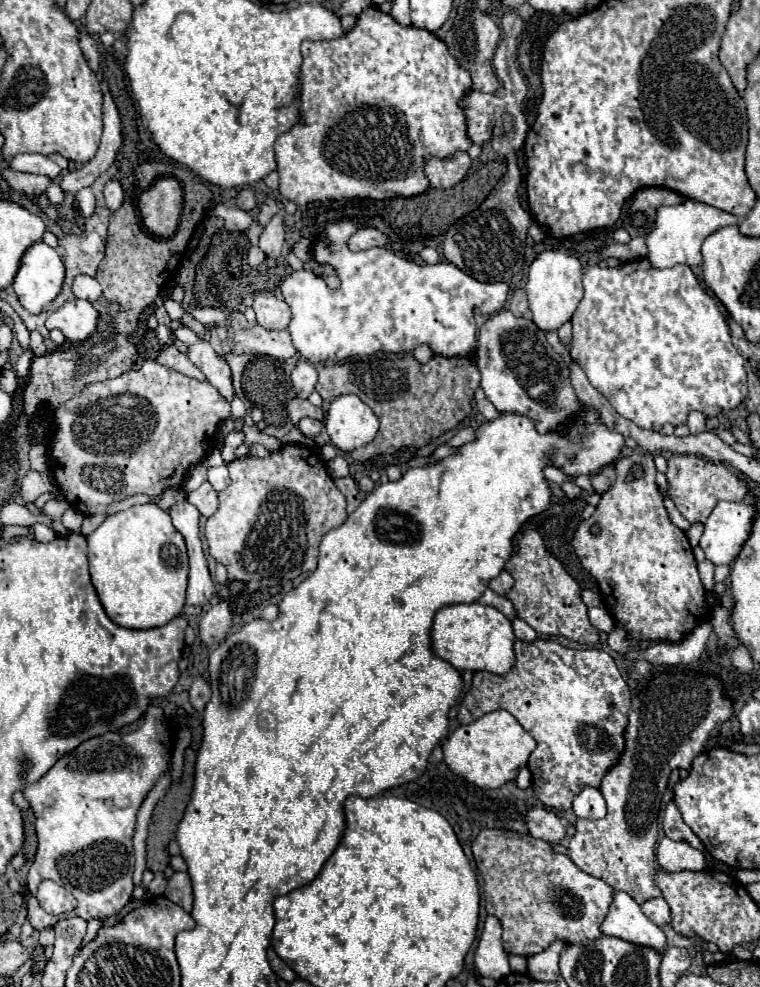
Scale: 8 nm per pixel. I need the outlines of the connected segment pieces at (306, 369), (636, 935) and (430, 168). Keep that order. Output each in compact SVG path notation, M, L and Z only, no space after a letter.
M298 361L298 365L290 373L290 379L292 379L292 387L296 391L296 397L308 399L308 395L314 391L314 385L318 381L318 373L312 363Z
M614 891L610 911L600 925L604 935L620 937L638 945L654 947L662 953L666 947L666 935L658 925L654 925L640 909L640 905L624 891Z
M464 151L454 153L454 157L450 159L438 159L434 155L428 155L424 161L424 173L432 187L448 189L466 177L470 163L472 159Z

